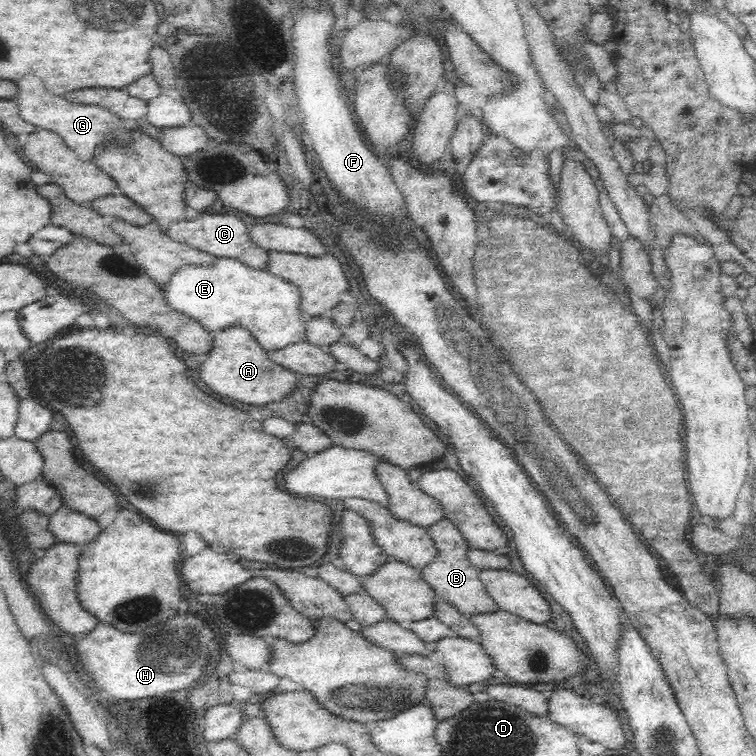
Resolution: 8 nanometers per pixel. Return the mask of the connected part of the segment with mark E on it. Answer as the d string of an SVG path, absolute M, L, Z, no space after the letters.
M220 257L214 268L190 266L178 270L166 286L166 295L172 307L192 314L192 317L204 322L208 330L219 333L234 326L244 326L270 352L306 342L308 338L308 317L300 306L302 289L288 279L270 271L256 270L235 259Z

